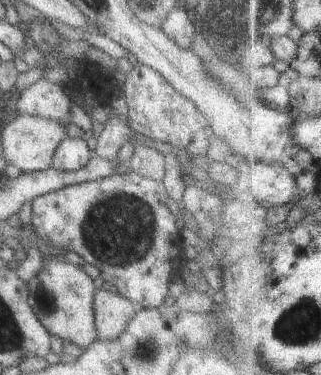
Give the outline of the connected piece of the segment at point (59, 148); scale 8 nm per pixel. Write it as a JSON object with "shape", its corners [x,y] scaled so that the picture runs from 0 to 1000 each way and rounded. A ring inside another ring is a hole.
{"shape":[[[206,360],[171,392],[156,445],[187,456],[231,456],[277,429],[280,411],[259,365],[221,368]]]}

